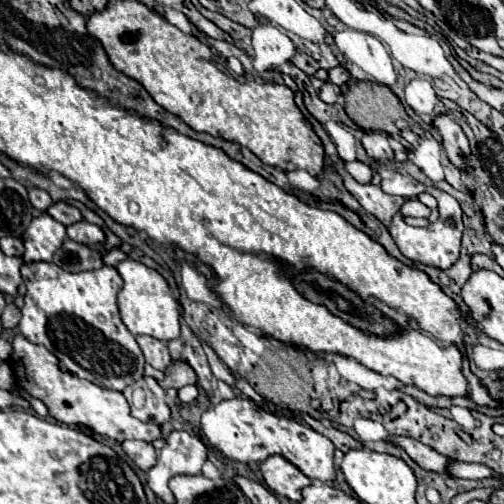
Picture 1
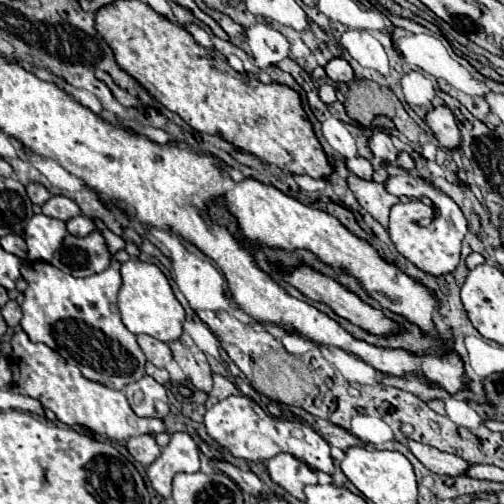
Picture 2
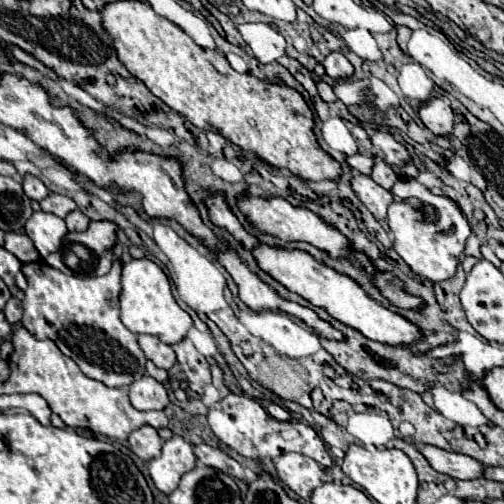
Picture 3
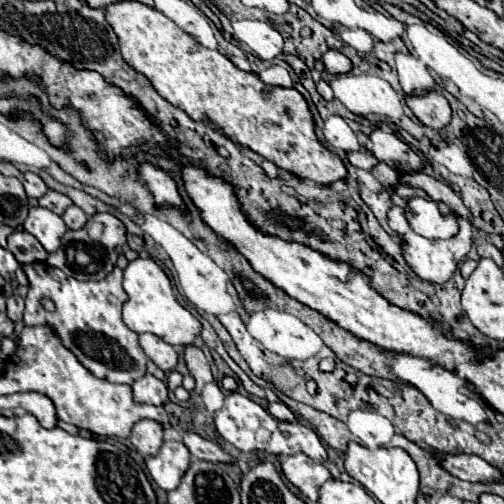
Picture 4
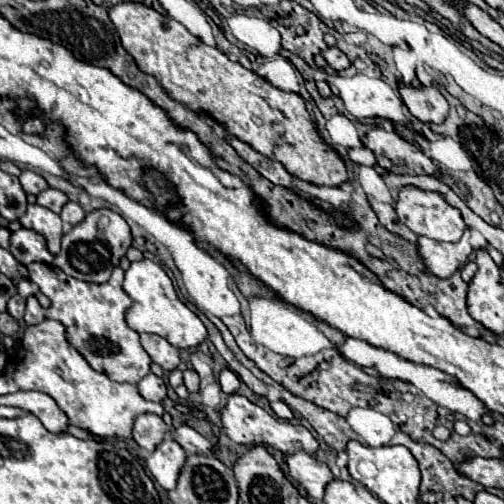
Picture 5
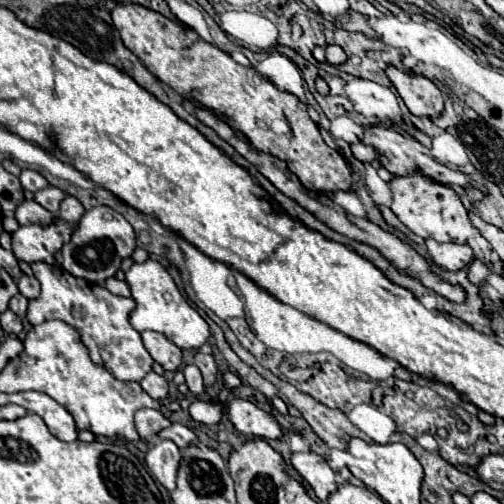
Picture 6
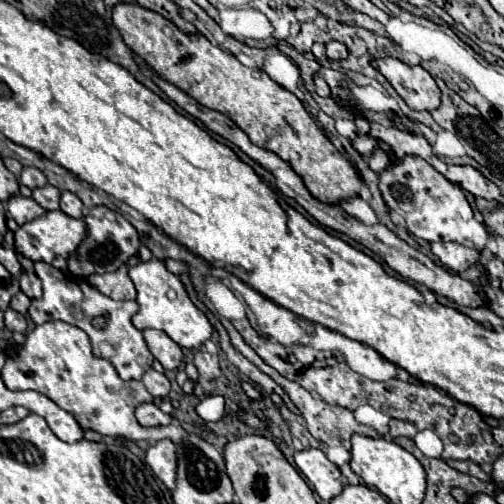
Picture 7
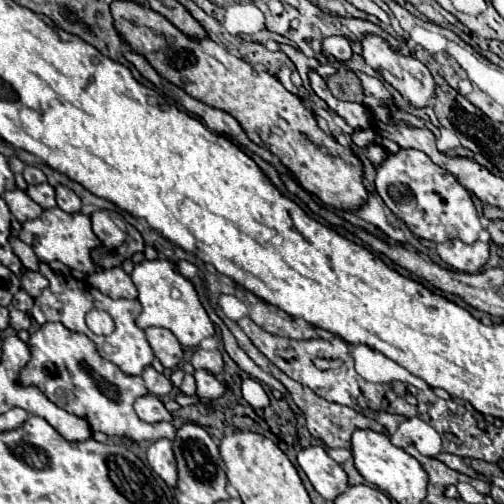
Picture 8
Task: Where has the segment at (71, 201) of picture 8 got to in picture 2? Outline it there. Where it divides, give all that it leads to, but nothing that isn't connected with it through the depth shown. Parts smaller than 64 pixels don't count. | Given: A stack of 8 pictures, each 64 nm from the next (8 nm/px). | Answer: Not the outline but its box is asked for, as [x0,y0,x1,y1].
[66,216,94,238]

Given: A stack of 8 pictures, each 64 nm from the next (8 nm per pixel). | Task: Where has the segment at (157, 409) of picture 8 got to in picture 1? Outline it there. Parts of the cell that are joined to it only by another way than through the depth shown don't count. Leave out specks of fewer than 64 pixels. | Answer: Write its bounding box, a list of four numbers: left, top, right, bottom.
[122,440,156,472]

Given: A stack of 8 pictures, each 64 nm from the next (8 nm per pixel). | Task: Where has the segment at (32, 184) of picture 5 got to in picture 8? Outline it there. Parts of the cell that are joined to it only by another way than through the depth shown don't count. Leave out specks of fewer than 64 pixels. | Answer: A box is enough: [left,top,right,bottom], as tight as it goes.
[24,166,46,184]

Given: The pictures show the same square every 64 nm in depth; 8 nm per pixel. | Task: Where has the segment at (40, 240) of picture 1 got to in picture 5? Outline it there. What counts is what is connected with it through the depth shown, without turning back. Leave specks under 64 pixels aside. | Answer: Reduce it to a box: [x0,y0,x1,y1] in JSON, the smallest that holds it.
[20,204,64,254]

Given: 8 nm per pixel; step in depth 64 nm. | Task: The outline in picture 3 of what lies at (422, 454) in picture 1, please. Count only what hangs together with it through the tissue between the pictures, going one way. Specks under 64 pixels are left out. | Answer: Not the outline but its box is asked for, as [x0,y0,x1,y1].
[418,446,484,480]

